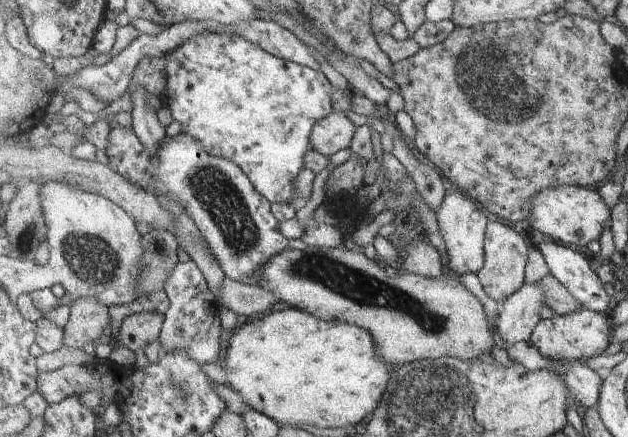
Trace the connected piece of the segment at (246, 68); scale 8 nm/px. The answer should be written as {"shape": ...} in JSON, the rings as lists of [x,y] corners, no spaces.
{"shape":[[[198,34],[195,38],[187,40],[185,44],[179,46],[174,51],[164,55],[166,61],[166,88],[162,96],[163,101],[167,104],[172,118],[178,121],[181,125],[181,130],[185,133],[191,134],[193,138],[197,138],[199,142],[205,146],[205,150],[213,156],[229,158],[233,160],[239,168],[243,168],[245,174],[249,176],[251,182],[254,183],[255,188],[269,200],[269,202],[285,202],[290,203],[297,197],[297,188],[295,188],[295,180],[301,174],[305,167],[305,158],[307,152],[312,148],[311,134],[315,125],[323,118],[327,118],[333,112],[333,91],[334,86],[329,82],[329,78],[319,70],[313,70],[309,66],[293,62],[291,60],[283,59],[279,56],[267,52],[254,42],[249,42],[246,38],[239,35],[232,34]]]}

